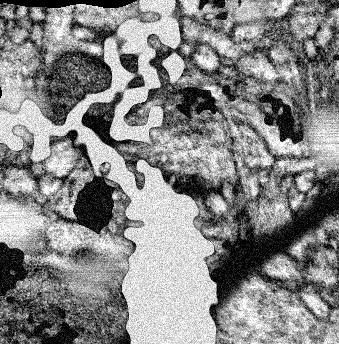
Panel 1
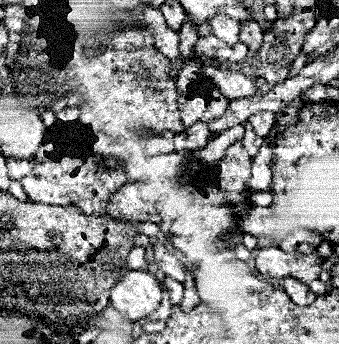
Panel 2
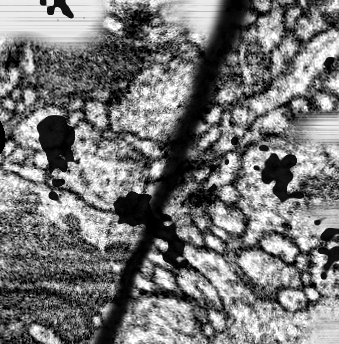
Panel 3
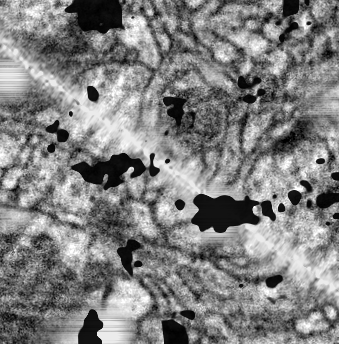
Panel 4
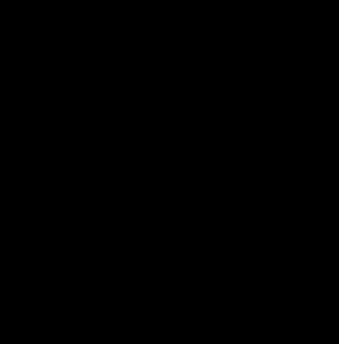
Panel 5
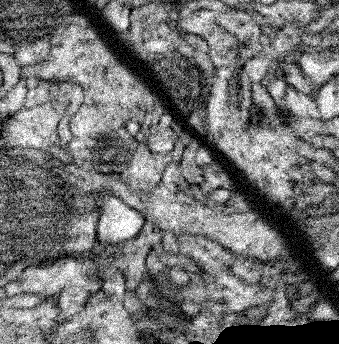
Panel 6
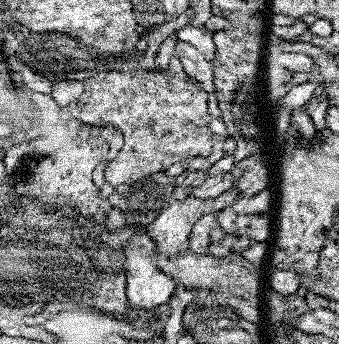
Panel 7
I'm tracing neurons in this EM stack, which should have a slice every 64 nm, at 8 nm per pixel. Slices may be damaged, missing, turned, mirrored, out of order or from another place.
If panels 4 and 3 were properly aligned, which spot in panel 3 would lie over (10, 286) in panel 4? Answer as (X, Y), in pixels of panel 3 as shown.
(47, 260)

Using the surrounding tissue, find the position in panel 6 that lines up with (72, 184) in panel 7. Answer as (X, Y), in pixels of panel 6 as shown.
(40, 138)

